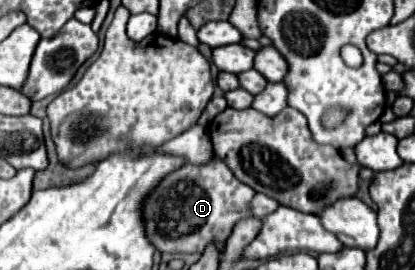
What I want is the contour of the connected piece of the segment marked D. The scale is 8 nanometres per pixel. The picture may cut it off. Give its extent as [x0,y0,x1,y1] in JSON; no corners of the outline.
[146,157,254,253]

